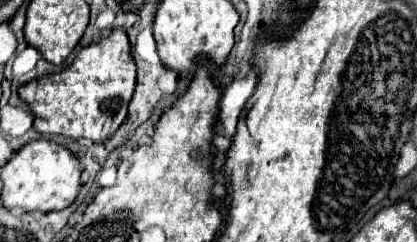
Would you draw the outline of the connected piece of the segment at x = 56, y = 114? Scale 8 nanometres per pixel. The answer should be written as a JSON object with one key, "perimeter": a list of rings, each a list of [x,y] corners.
{"perimeter":[[[119,27],[83,47],[67,69],[41,75],[19,87],[19,97],[31,107],[35,115],[33,127],[41,135],[63,135],[69,139],[91,139],[99,143],[113,137],[125,121],[135,89],[135,73],[137,67],[131,57],[127,31]]]}

